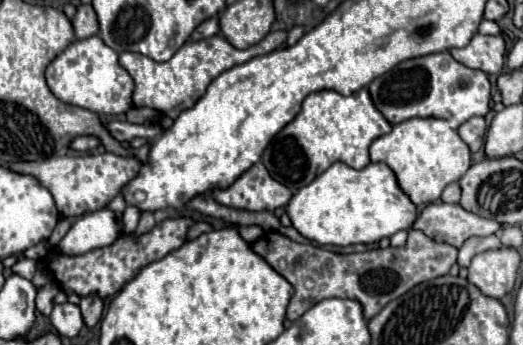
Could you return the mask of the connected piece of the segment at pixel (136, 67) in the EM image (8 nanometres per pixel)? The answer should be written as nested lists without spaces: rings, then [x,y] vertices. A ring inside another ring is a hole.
[[[274,30],[270,32],[262,42],[238,50],[230,42],[226,42],[224,36],[216,34],[214,38],[208,40],[188,40],[168,62],[154,62],[152,58],[144,54],[134,54],[134,52],[122,52],[120,54],[120,64],[126,68],[126,72],[134,80],[134,92],[132,92],[132,102],[136,108],[152,108],[162,112],[164,116],[176,120],[182,110],[188,110],[198,102],[198,98],[206,92],[208,84],[224,70],[244,64],[250,58],[256,58],[260,54],[268,54],[276,48],[280,48],[286,42],[286,32],[284,30]]]

